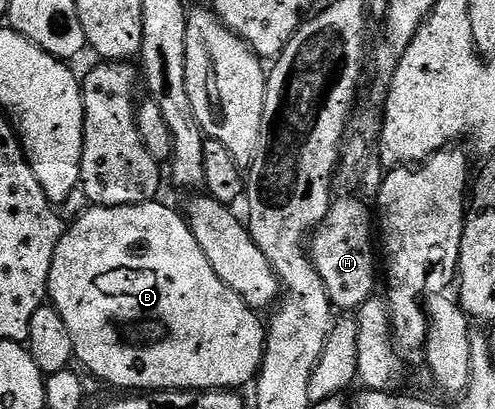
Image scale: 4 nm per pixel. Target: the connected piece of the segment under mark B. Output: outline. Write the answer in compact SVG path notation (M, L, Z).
M162 200L145 201L141 205L118 205L117 207L98 207L88 208L86 213L82 213L80 217L76 217L74 221L66 226L65 232L61 240L57 243L57 251L53 255L53 267L49 271L49 283L47 291L49 294L50 304L55 306L56 311L61 315L61 319L65 319L65 327L69 327L69 335L73 339L73 347L75 348L74 360L80 361L93 376L99 381L104 381L107 385L116 385L119 389L127 389L123 391L202 391L205 389L226 389L228 391L242 390L242 385L250 386L255 378L259 375L259 368L263 365L263 356L265 355L265 347L267 346L267 325L265 324L256 310L250 309L241 299L241 295L237 295L229 287L225 287L225 283L221 283L221 279L217 279L217 271L213 271L213 267L209 267L209 259L205 259L205 251L201 251L201 247L197 247L197 239L193 239L193 231L191 226L187 224L182 212L174 213L167 205L162 205Z

